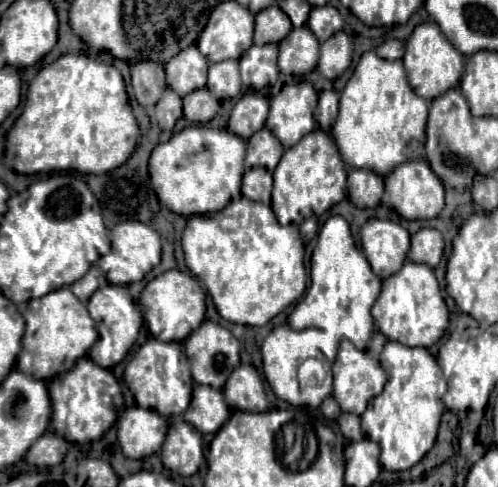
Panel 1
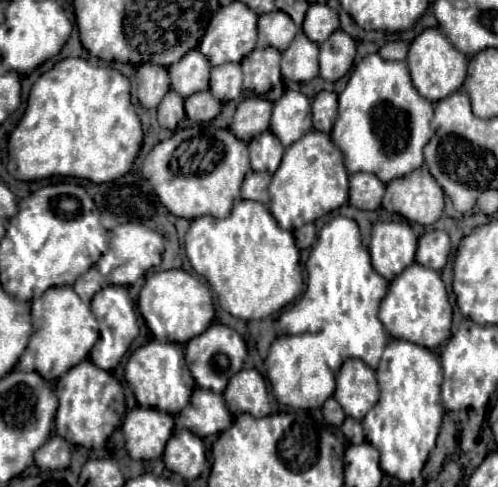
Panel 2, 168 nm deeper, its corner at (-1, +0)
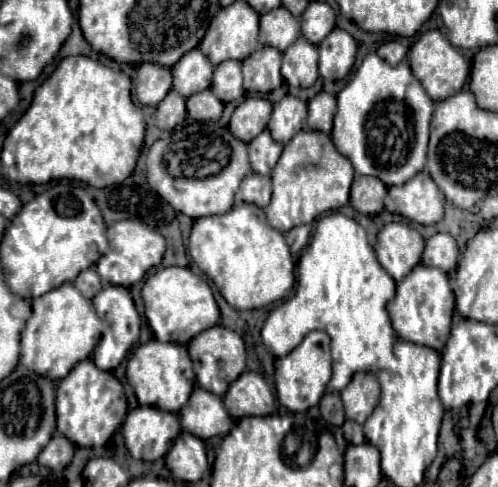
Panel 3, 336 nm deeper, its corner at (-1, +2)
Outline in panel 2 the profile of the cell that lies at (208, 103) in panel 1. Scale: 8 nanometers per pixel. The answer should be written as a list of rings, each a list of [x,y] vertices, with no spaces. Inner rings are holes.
[[[201,91],[185,99],[185,113],[191,121],[211,121],[221,111],[221,103],[209,93]]]

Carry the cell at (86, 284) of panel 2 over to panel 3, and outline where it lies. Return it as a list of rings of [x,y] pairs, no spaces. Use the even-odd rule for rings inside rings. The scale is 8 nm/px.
[[[87,269],[87,271],[79,273],[79,277],[75,279],[73,285],[75,285],[75,287],[83,293],[83,297],[87,297],[87,299],[93,299],[95,293],[101,291],[101,281],[99,281],[99,275],[97,275],[95,269]]]

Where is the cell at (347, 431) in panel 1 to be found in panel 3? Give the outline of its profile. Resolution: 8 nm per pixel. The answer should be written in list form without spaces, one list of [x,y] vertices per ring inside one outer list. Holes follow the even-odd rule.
[[[345,421],[345,423],[343,423],[343,433],[345,433],[347,443],[351,443],[351,445],[361,445],[361,443],[365,443],[363,429],[361,429],[361,425],[355,423],[355,421]]]

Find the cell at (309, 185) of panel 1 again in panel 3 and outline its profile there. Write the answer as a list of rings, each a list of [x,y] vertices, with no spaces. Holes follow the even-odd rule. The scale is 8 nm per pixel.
[[[319,131],[297,133],[285,145],[279,163],[271,173],[273,197],[265,207],[267,223],[281,233],[287,233],[295,225],[313,223],[321,213],[347,205],[351,181],[353,165],[335,149],[329,135]]]

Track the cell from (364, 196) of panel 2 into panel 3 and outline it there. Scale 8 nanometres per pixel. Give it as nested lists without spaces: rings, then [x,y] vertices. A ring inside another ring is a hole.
[[[357,175],[351,185],[351,207],[363,215],[381,213],[385,195],[387,187],[377,177]]]

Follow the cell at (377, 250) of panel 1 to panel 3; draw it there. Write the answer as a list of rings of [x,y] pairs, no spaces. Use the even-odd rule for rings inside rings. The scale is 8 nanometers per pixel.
[[[389,223],[377,235],[375,253],[381,267],[399,283],[415,265],[421,263],[423,237],[405,223]]]

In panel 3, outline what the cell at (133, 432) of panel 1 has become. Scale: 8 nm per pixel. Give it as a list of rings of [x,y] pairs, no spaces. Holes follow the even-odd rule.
[[[137,407],[129,411],[123,423],[127,451],[133,459],[143,461],[157,461],[165,457],[179,431],[177,415],[155,407]]]

